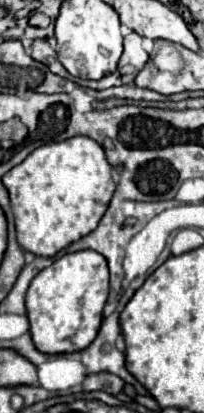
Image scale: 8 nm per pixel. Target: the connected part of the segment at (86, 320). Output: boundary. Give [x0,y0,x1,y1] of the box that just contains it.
[25,250,109,354]

